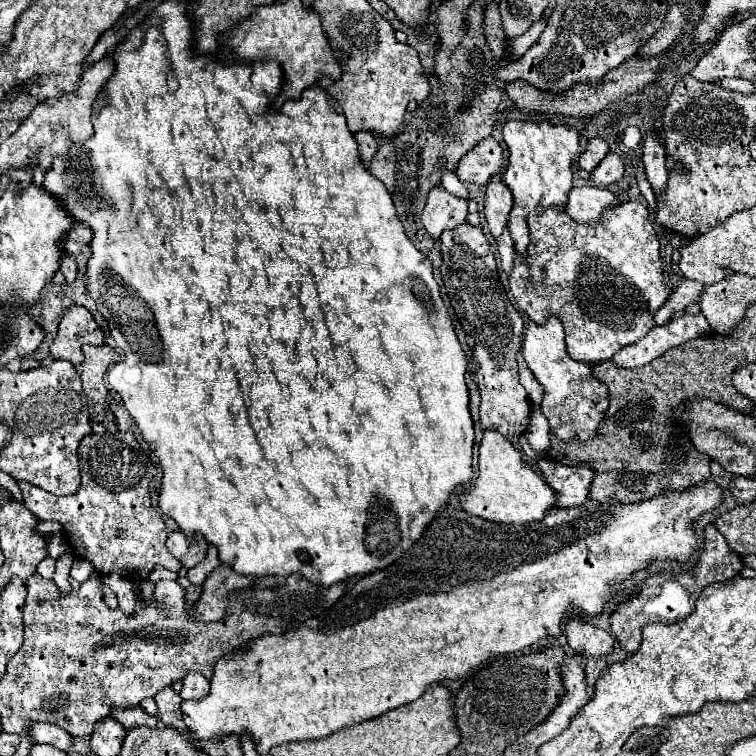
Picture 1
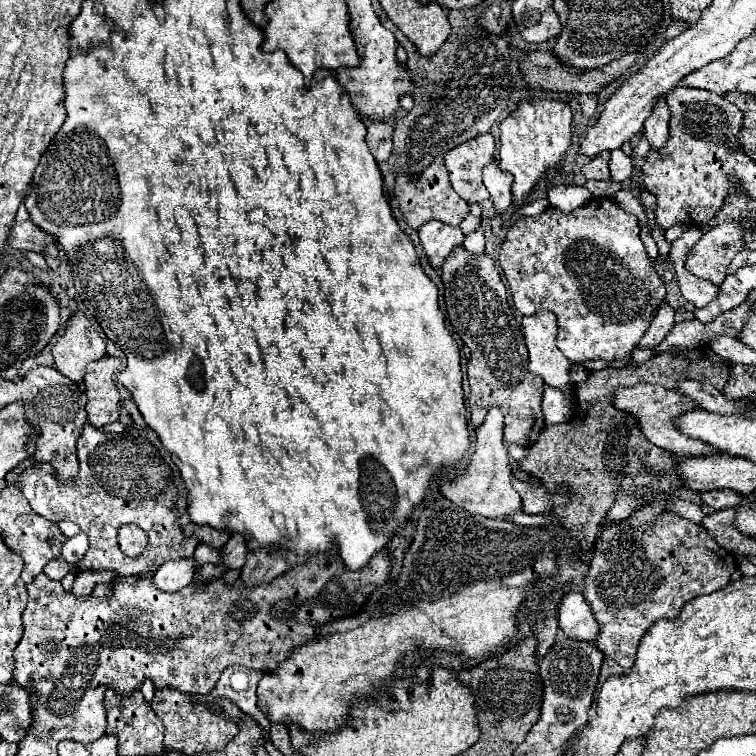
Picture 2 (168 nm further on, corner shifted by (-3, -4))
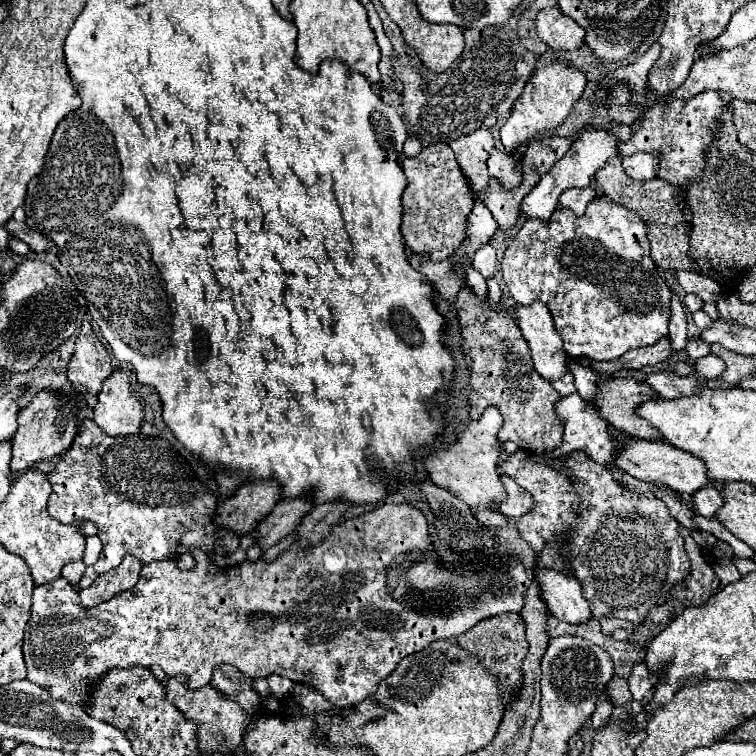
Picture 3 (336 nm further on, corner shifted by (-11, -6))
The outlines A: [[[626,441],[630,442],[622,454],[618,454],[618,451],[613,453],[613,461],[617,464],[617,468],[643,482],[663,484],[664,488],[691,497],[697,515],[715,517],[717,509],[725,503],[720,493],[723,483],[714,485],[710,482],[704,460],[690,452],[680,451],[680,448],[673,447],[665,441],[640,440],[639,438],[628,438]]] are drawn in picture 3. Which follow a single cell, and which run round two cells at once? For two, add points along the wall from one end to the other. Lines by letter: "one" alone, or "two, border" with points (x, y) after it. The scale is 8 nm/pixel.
A: two, border (719, 489), (713, 485), (707, 485), (701, 487), (691, 497)

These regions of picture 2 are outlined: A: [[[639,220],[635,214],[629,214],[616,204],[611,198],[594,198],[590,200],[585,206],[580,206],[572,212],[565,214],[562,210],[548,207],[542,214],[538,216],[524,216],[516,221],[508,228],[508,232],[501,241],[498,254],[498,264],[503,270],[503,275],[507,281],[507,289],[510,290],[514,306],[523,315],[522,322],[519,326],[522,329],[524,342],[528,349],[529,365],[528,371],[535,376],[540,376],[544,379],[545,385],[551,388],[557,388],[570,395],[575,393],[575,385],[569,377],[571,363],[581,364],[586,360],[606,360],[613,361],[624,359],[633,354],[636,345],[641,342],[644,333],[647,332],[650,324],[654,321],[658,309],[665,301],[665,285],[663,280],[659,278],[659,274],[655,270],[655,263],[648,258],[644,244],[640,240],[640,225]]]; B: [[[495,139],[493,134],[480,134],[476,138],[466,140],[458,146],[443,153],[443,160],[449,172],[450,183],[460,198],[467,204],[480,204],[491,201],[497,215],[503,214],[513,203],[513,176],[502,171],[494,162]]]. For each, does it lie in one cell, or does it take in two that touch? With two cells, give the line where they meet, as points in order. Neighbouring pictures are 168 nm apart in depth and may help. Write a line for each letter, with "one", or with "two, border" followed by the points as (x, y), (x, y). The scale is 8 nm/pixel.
A: two, border (523, 316), (531, 315), (540, 309), (550, 311), (556, 319), (555, 345), (571, 362)
B: two, border (492, 160), (481, 170), (483, 185), (489, 194), (490, 200)

